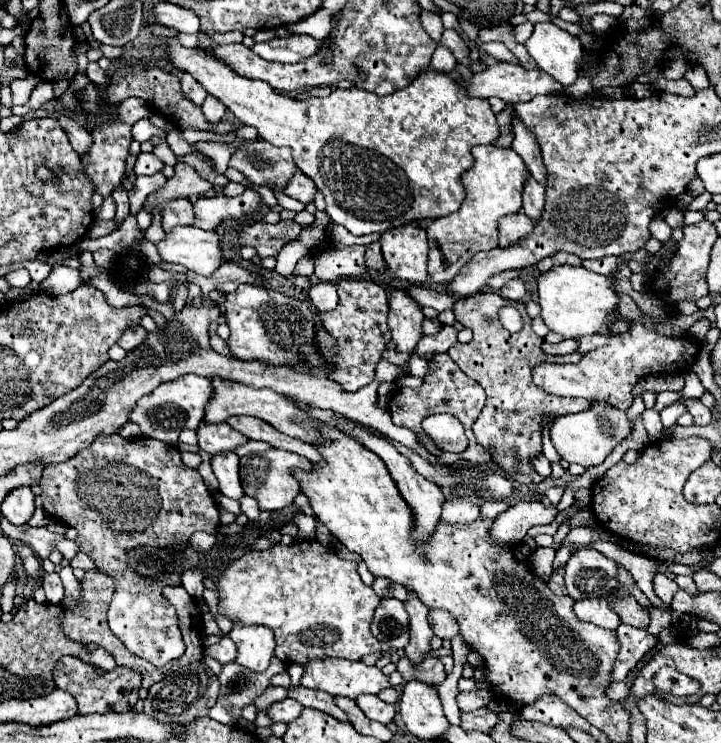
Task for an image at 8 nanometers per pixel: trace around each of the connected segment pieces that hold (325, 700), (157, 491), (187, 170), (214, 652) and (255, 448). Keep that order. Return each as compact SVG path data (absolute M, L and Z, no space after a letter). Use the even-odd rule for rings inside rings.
M290 686L288 688L288 698L294 698L298 702L302 702L306 708L314 708L314 710L322 710L330 716L334 716L336 720L346 722L346 714L342 710L338 710L338 706L334 706L334 696L322 692L322 690L310 690L304 686Z
M100 434L86 450L78 452L74 458L46 466L42 480L42 502L44 510L50 516L56 516L64 524L78 530L76 544L80 552L88 554L102 574L114 580L115 588L110 608L108 608L108 626L122 640L122 644L138 658L148 660L154 666L166 666L168 662L180 658L184 654L184 642L178 628L178 618L174 606L166 602L162 596L165 586L182 584L181 573L174 570L170 573L158 574L155 577L144 577L136 574L128 562L126 554L138 546L154 546L154 548L170 548L170 546L186 546L190 536L198 530L216 534L218 530L218 508L208 488L204 486L200 474L192 468L186 468L180 460L180 452L176 446L152 440L152 438L122 438L118 434Z
M178 162L174 170L176 170L176 174L166 182L166 186L162 186L158 192L150 194L150 198L146 200L144 208L148 208L152 214L154 214L156 206L162 208L172 198L188 198L190 194L200 194L200 192L212 190L212 184L198 178L198 172L192 166Z
M224 636L224 638L220 638L218 644L206 646L204 656L210 656L210 658L218 660L220 664L228 664L228 662L234 662L234 658L236 658L236 646L228 636Z
M249 440L245 445L240 446L236 450L238 456L245 456L246 454L253 453L258 454L258 452L264 452L269 450L272 446L266 442Z

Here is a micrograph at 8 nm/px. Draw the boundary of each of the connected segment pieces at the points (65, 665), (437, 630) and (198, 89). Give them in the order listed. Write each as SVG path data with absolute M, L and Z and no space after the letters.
M64 656L54 666L54 682L60 690L68 690L78 700L80 714L92 714L92 712L126 712L132 710L138 702L138 690L140 690L142 676L128 666L116 666L114 670L106 674L96 674L94 666L84 664L78 658Z
M430 610L428 622L434 634L442 640L452 640L458 634L458 622L452 618L452 614L446 614L444 610Z
M182 74L180 84L182 84L182 94L186 94L186 98L190 98L190 102L194 102L196 106L204 104L206 90L198 82L194 82L194 78L190 74Z

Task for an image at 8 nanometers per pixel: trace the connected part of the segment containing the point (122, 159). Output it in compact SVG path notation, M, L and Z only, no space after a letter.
M126 98L120 106L118 106L118 112L116 116L112 116L110 120L106 120L100 128L96 128L92 132L92 138L94 138L94 144L90 146L88 150L88 158L84 162L84 172L86 176L94 182L96 186L96 192L102 194L104 198L112 194L112 190L122 182L122 176L126 172L126 158L128 158L128 146L132 142L132 134L130 134L130 128L132 128L132 122L138 122L140 118L146 118L150 116L152 110L150 106L146 106L146 102L142 102L140 98Z

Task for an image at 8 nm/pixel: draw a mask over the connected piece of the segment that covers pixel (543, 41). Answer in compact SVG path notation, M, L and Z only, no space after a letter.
M538 22L524 46L540 70L556 78L562 86L574 84L578 78L578 60L582 58L582 44L576 36L552 22Z

